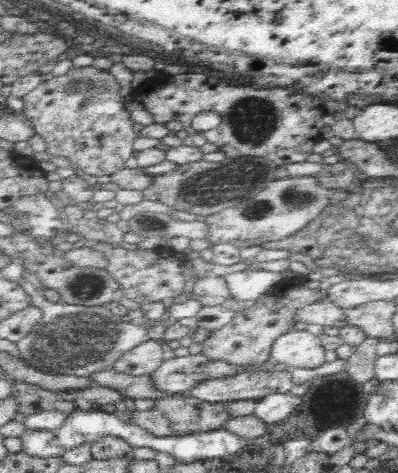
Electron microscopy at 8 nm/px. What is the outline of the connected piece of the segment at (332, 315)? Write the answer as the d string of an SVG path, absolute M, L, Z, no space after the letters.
M328 296L305 306L298 309L296 317L306 325L320 325L324 329L342 329L347 325L343 311Z

